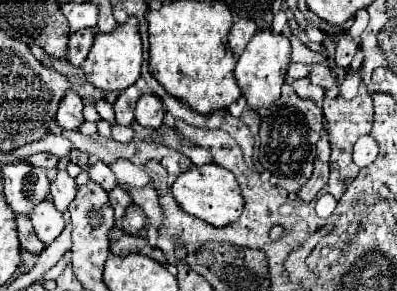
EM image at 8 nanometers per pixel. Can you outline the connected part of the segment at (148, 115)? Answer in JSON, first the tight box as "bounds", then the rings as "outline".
{"bounds":[136,93,164,129],"outline":[[[146,93],[136,103],[136,121],[144,127],[158,129],[162,125],[164,117],[164,105],[154,93]]]}

